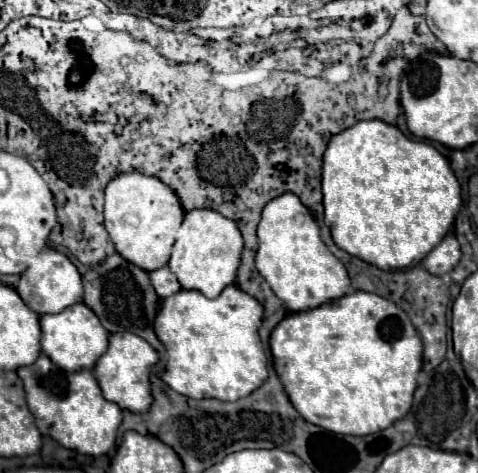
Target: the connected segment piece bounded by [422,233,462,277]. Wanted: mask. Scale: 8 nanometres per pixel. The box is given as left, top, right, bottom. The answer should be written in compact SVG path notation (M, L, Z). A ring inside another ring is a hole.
M448 233L428 255L426 259L422 261L422 265L432 273L432 275L444 275L444 273L450 273L458 261L462 257L462 249L460 249L460 243L458 239Z

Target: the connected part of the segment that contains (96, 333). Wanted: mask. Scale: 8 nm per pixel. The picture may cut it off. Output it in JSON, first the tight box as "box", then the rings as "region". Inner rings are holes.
{"box":[40,303,110,373],"region":[[[84,303],[66,307],[62,313],[56,313],[56,315],[42,315],[40,325],[42,325],[42,339],[40,339],[42,353],[48,355],[52,363],[56,363],[60,369],[68,373],[92,369],[98,357],[108,349],[110,333],[104,331],[100,319]]]}

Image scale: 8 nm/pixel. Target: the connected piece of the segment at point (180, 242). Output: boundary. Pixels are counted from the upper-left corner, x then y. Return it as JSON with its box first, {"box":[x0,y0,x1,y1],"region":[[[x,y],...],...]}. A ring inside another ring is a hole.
{"box":[168,209,242,297],"region":[[[196,209],[188,211],[184,217],[184,223],[172,247],[168,267],[178,277],[182,289],[196,289],[206,297],[216,297],[222,293],[224,287],[236,283],[242,249],[242,233],[232,219],[226,219],[224,215],[212,209]]]}

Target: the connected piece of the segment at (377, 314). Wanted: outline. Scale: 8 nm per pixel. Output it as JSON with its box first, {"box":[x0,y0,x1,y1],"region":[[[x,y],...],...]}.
{"box":[270,291,422,435],"region":[[[354,291],[312,311],[290,313],[272,331],[270,351],[274,369],[294,409],[308,423],[336,435],[370,435],[402,419],[412,407],[416,377],[422,369],[422,339],[410,317],[396,303],[366,291]]]}

